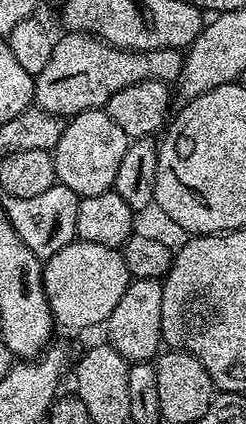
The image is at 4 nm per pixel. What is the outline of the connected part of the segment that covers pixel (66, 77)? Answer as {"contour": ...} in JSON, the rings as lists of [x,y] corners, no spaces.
{"contour":[[[66,32],[63,35],[55,41],[44,72],[34,79],[34,102],[37,109],[47,110],[49,114],[73,116],[85,110],[97,110],[105,107],[116,92],[132,84],[148,80],[174,84],[182,77],[183,51],[122,50],[92,34]]]}

